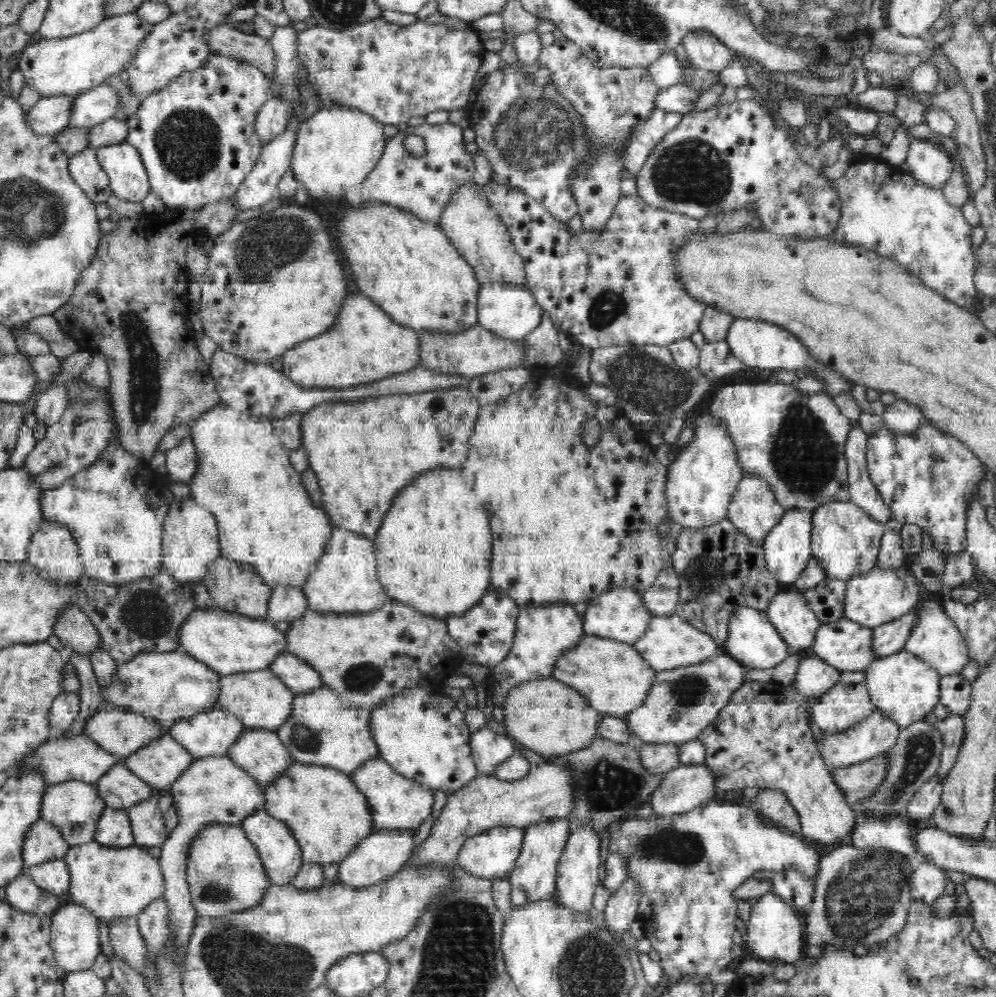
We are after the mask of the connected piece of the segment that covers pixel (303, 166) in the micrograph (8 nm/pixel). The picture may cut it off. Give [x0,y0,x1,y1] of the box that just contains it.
[289,107,386,198]

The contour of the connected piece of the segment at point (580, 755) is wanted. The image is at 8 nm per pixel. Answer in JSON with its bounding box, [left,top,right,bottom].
[546,737,664,835]

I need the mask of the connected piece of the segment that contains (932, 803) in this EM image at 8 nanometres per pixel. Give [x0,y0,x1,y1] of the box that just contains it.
[905,776,943,820]

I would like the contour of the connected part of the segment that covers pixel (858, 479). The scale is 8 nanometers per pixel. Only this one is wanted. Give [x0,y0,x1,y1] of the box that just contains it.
[845,424,892,526]

